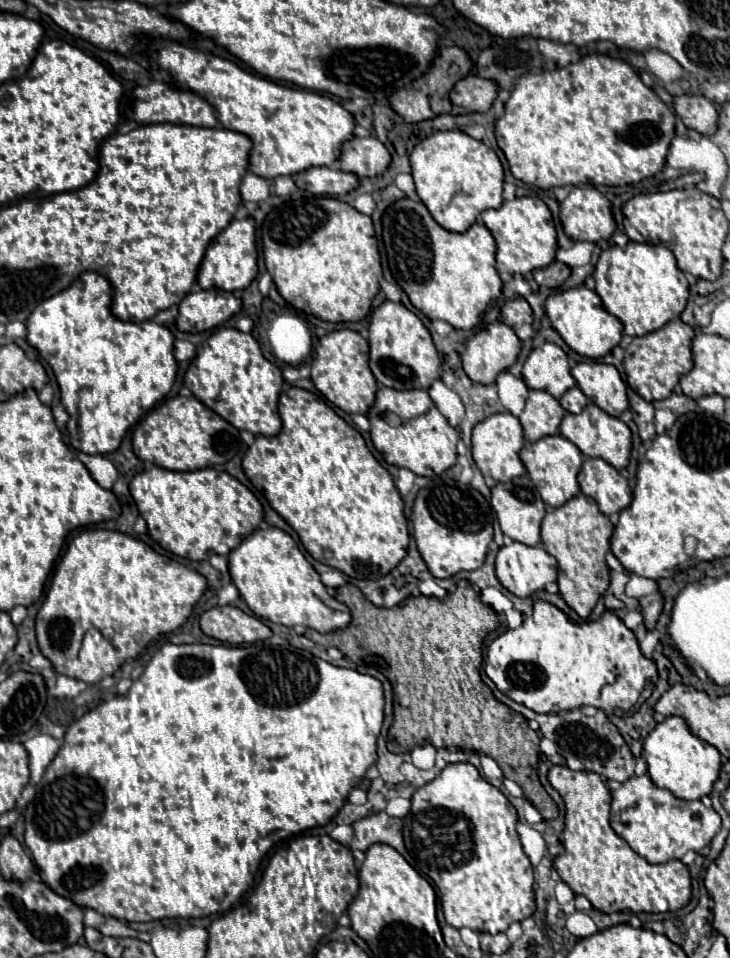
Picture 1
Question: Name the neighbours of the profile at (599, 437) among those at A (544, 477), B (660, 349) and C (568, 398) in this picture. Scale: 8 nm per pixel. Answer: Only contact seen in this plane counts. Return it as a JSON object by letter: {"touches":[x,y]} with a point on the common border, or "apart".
{"A":{"touches":[572,443]},"B":"apart","C":{"touches":[579,411]}}

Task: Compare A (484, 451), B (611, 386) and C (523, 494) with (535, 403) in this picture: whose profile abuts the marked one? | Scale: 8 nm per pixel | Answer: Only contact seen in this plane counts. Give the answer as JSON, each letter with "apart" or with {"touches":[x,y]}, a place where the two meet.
{"A":{"touches":[522,428]},"B":"apart","C":"apart"}

